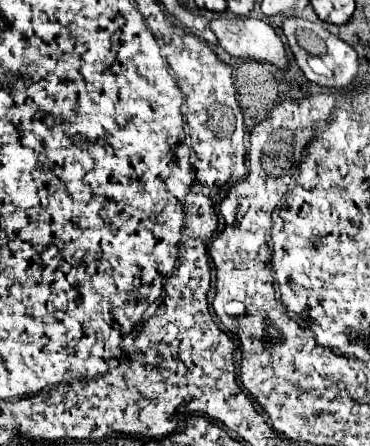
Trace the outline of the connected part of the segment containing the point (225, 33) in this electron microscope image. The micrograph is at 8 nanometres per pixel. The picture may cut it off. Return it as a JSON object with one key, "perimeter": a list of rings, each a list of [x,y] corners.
{"perimeter":[[[220,16],[210,20],[210,28],[218,44],[232,56],[266,60],[278,68],[286,68],[286,48],[268,22],[250,16]]]}

